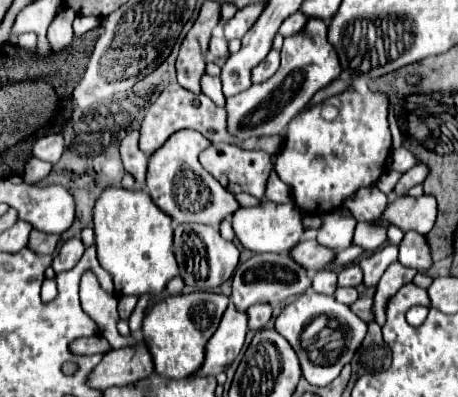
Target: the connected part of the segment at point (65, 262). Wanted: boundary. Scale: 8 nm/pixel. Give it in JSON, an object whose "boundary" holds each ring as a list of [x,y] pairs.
{"boundary":[[[73,237],[73,239],[65,241],[63,247],[59,249],[55,261],[53,261],[53,271],[55,271],[55,273],[61,273],[61,271],[73,269],[73,267],[77,265],[77,261],[81,259],[83,251],[85,251],[85,245],[81,243],[81,239]]]}

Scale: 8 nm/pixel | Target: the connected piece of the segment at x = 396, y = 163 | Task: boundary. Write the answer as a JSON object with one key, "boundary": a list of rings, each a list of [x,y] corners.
{"boundary":[[[405,147],[395,149],[395,151],[391,153],[391,157],[389,157],[389,167],[401,171],[402,174],[411,169],[415,163],[417,163],[415,155],[413,155],[411,151],[407,151]]]}

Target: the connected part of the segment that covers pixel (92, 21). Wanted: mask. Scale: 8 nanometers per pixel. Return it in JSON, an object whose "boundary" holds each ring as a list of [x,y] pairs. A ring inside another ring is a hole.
{"boundary":[[[93,15],[76,16],[73,22],[73,32],[76,37],[79,37],[100,24],[100,18]]]}

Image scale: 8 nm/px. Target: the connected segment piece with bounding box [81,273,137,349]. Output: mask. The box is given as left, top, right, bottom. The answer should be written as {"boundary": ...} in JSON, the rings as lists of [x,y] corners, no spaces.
{"boundary":[[[85,273],[81,279],[81,307],[87,311],[87,315],[97,323],[99,329],[103,329],[103,337],[111,343],[113,349],[133,345],[137,339],[119,335],[115,323],[119,321],[117,313],[117,297],[113,293],[107,293],[101,289],[93,273]]]}

